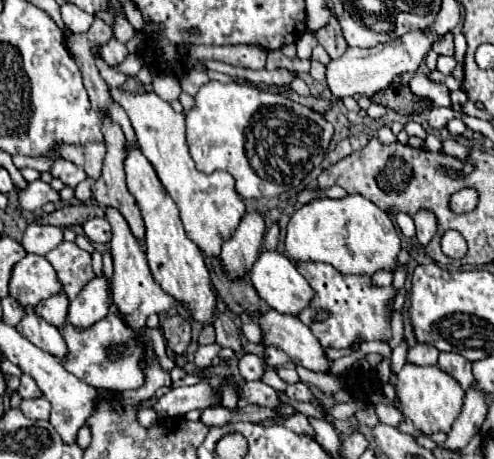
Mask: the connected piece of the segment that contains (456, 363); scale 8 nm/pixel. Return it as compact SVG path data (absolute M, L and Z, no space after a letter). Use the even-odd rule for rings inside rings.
M440 353L438 367L444 369L446 373L450 373L460 383L462 389L468 389L468 385L472 385L472 381L474 381L472 363L458 353Z

